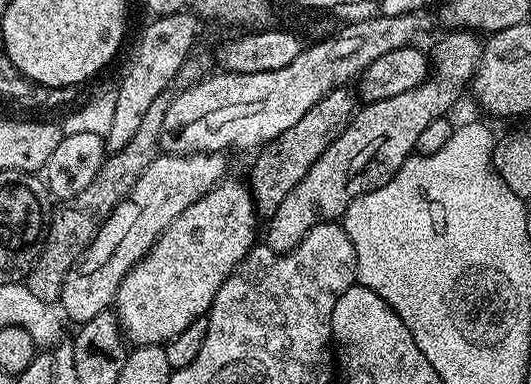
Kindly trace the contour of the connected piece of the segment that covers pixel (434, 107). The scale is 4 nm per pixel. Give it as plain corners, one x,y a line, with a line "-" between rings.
451,30
443,35
443,38
435,44
434,51
429,51
428,62
432,69
426,81
388,100
365,103
350,119
349,124
336,135
334,143
319,156
316,164
308,168
304,180
300,180
300,184
296,184
296,188
292,188
292,192
288,192
284,200
280,200
280,208
276,208
276,212
268,218
267,222
270,223
266,226
265,245
271,246
278,254
287,254
300,244
300,240
304,240
309,230
316,228
316,224
341,219
353,198
359,198
361,194
383,186
406,163
407,158
415,153
416,139
426,125
432,124
434,118
445,118
451,113
449,110
453,108
462,85
465,82
467,85
474,77
478,58
482,55
483,39
473,30

